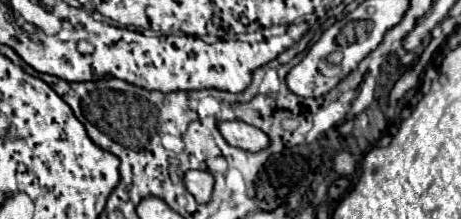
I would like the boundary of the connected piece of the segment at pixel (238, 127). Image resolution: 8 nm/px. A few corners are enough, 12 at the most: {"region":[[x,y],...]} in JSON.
{"region":[[242,120],[218,122],[228,144],[258,152],[268,146],[262,130]]}

